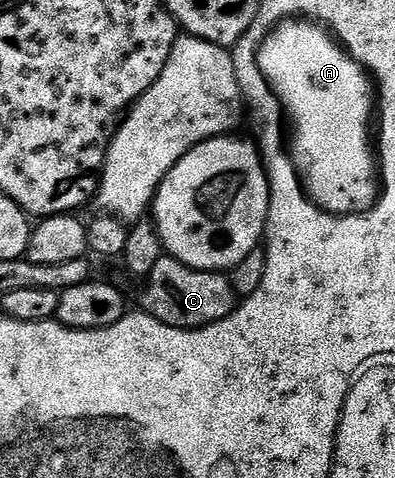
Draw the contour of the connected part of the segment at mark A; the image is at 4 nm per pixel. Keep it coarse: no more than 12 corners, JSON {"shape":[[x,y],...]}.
{"shape":[[286,20],[257,63],[291,157],[331,214],[379,197],[375,83],[324,26]]}

